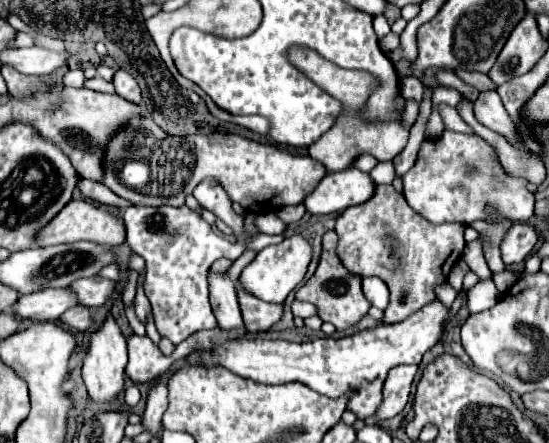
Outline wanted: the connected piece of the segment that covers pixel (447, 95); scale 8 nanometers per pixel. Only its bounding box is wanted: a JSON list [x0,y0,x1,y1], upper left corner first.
[432,85,464,107]

